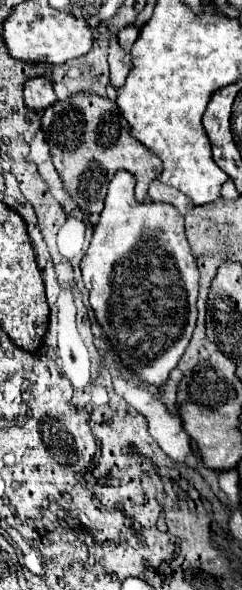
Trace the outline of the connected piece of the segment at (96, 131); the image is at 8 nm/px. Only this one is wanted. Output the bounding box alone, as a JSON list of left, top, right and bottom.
[43,91,163,213]

